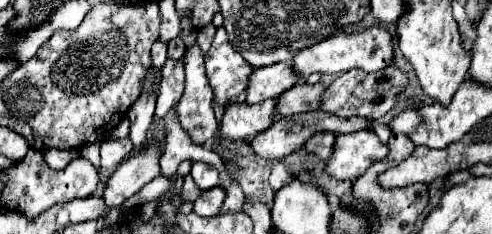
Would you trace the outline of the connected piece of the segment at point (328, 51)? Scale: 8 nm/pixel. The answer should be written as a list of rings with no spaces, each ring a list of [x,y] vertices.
[[[370,26],[370,28],[360,30],[360,32],[348,32],[348,34],[342,32],[338,36],[330,36],[328,40],[302,50],[300,54],[296,54],[292,68],[296,68],[296,72],[302,74],[302,82],[306,82],[306,78],[312,72],[344,74],[352,68],[362,68],[364,72],[376,72],[376,70],[390,66],[392,52],[394,52],[392,50],[392,34],[386,28]]]

